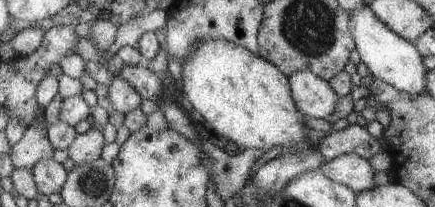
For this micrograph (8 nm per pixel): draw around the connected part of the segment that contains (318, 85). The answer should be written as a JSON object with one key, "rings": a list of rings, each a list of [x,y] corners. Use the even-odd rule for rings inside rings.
{"rings":[[[295,71],[287,77],[291,97],[302,116],[323,118],[335,111],[337,93],[328,81],[307,71]]]}

